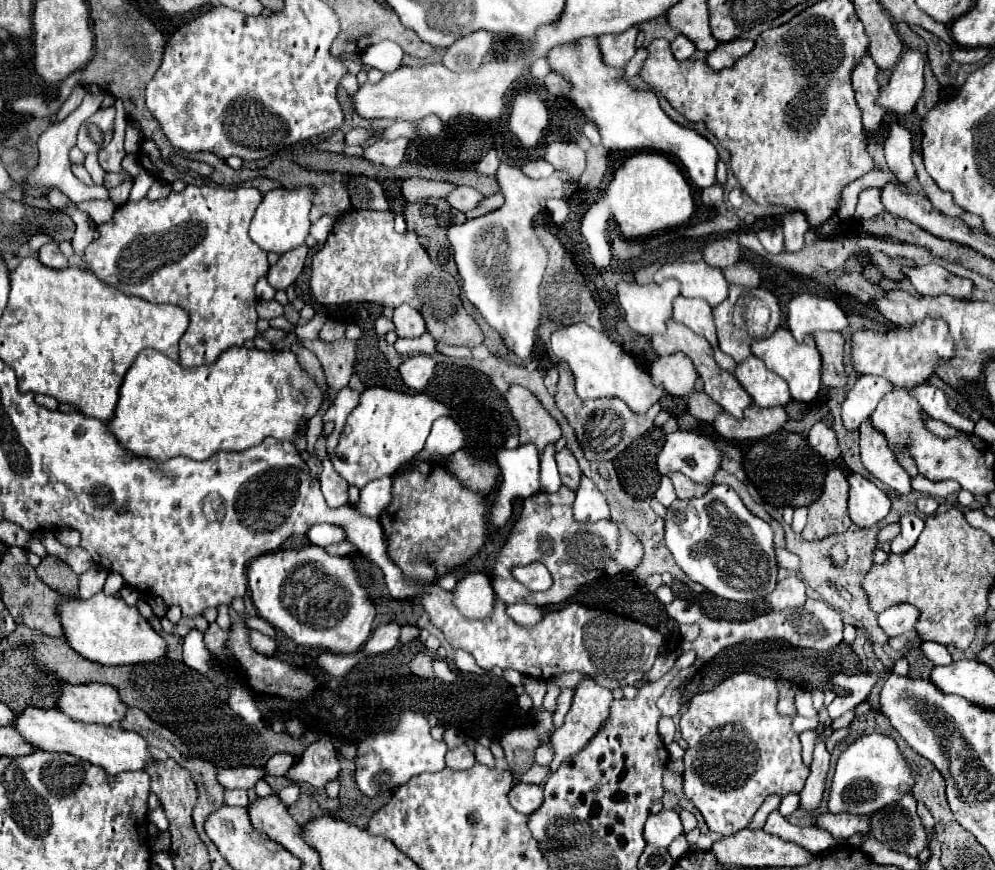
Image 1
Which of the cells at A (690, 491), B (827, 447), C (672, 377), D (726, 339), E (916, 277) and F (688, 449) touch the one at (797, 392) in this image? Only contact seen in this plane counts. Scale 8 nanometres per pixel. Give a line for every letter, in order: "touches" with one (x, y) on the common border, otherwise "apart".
A: apart
B: apart
C: apart
D: touches (763, 337)
E: apart
F: apart

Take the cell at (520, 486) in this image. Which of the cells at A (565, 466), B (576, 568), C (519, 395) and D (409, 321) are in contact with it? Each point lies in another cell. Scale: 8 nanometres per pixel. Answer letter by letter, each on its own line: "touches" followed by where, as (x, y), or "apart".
A: apart
B: touches (531, 495)
C: touches (533, 444)
D: apart

